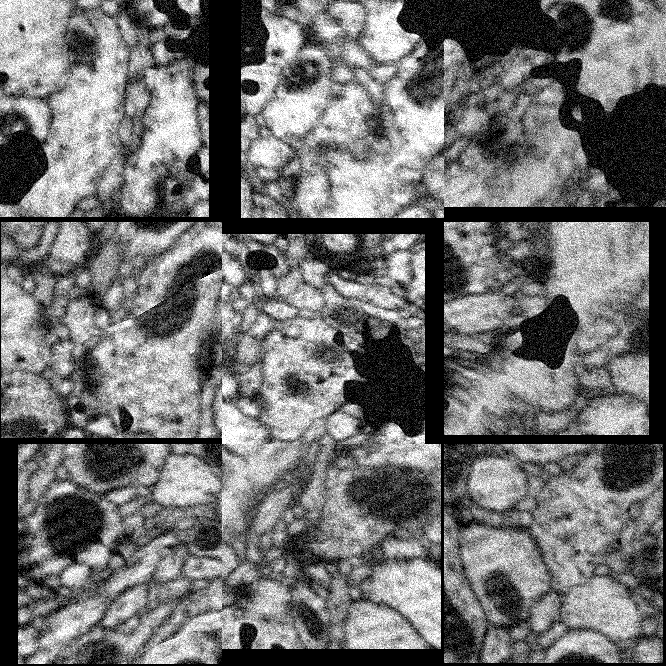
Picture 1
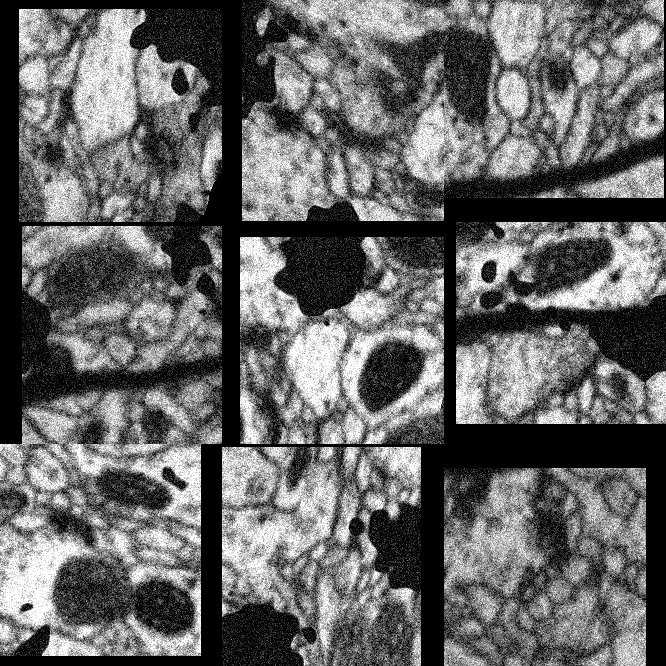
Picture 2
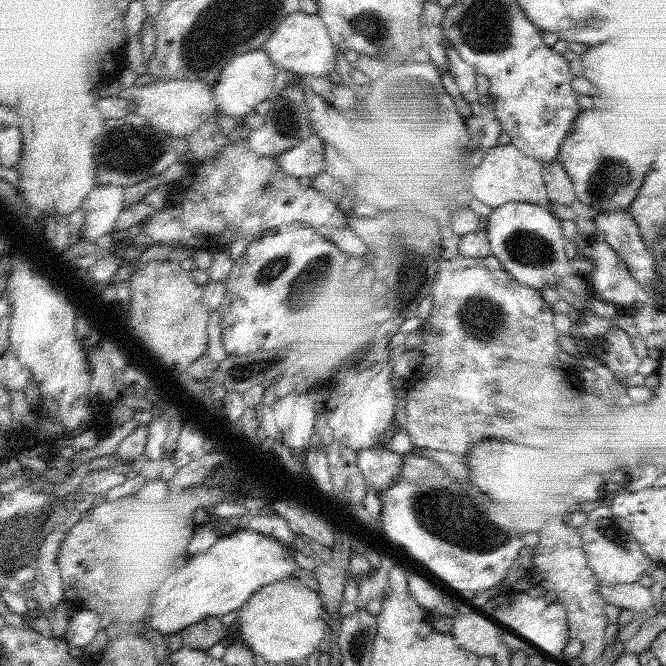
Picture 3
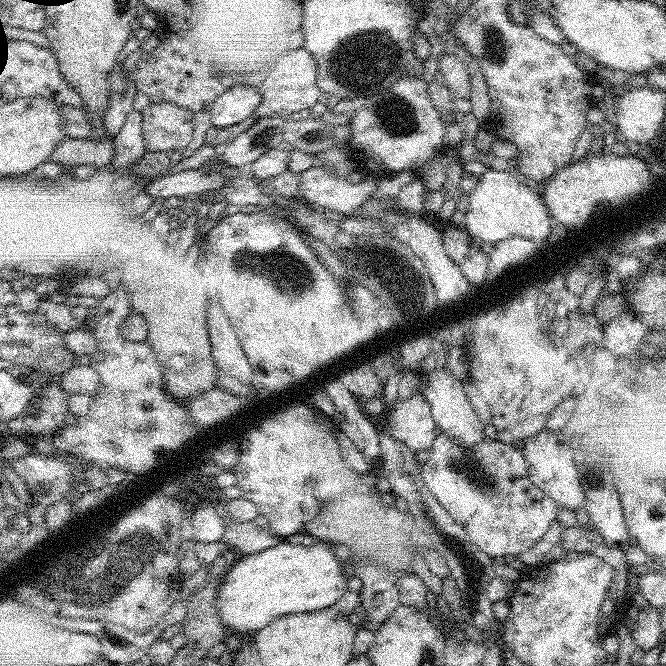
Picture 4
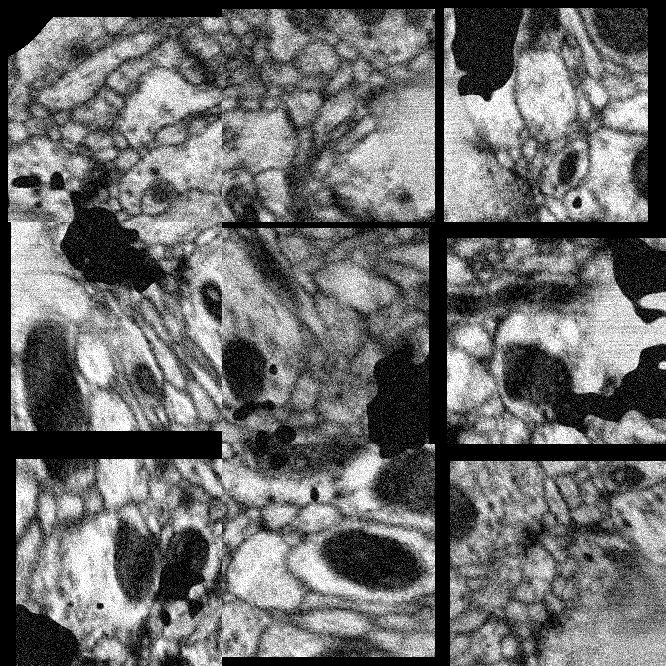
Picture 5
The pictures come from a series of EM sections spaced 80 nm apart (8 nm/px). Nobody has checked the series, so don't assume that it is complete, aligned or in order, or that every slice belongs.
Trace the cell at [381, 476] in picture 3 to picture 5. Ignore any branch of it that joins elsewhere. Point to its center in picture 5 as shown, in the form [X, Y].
[478, 342]

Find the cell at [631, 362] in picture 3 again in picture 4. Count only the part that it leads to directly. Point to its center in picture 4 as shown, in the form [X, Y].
[580, 330]

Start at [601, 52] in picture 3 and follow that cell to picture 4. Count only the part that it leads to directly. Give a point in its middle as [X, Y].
[640, 115]

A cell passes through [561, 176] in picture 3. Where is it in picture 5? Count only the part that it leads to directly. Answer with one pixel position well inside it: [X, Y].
[341, 622]

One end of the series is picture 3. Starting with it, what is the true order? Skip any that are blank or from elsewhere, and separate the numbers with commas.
3, 1, 5, 2, 4

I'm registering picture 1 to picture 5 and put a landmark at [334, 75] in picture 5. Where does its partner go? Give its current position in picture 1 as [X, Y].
[282, 292]

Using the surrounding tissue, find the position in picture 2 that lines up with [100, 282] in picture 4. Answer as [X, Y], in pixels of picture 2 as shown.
[565, 503]

